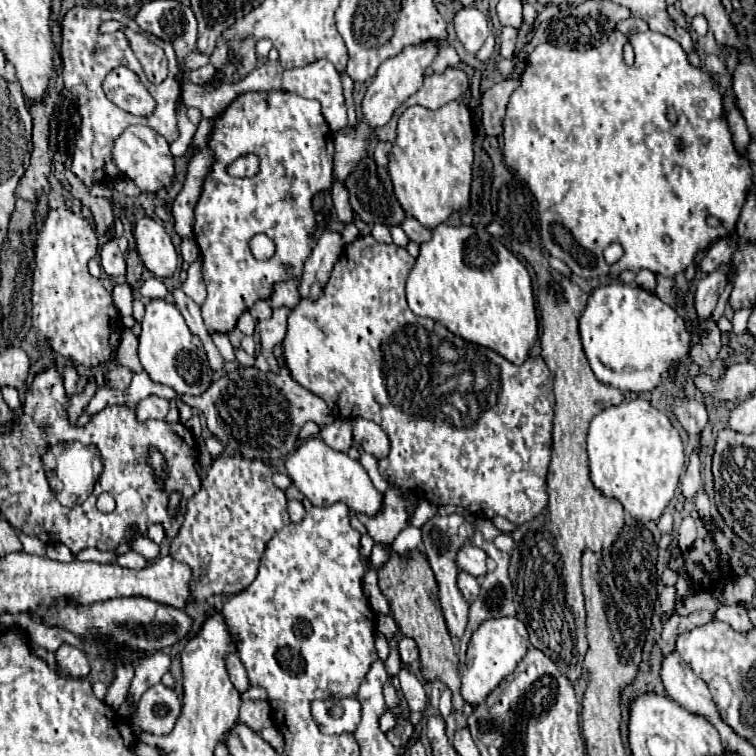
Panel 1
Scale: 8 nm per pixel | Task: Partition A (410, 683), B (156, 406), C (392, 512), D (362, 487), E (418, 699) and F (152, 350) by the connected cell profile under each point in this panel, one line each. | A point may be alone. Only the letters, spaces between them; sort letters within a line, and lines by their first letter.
A E
B
C
D
F

